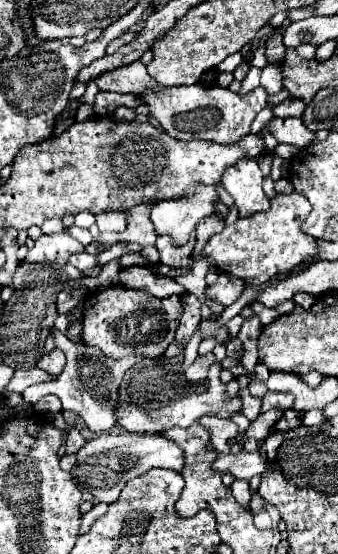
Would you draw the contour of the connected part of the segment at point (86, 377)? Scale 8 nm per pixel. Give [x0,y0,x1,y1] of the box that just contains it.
[22,329,146,433]

